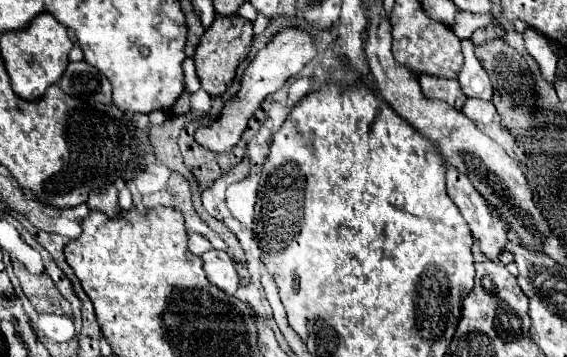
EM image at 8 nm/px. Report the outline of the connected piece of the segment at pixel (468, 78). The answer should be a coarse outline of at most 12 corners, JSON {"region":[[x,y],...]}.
{"region":[[461,40],[465,65],[458,77],[467,97],[491,101],[491,81],[473,53]]}

